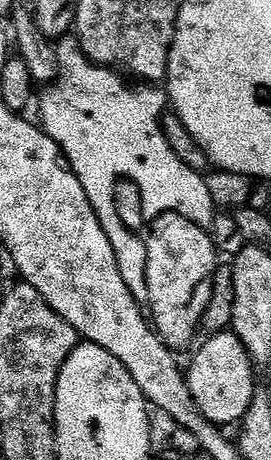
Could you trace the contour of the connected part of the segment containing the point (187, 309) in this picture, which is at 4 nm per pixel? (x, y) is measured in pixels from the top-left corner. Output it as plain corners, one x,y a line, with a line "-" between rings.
176,213
158,215
149,220
148,227
150,235
145,236
148,315
159,339
167,347
179,349
193,341
198,322
206,315
206,306
214,295
214,266
218,255
210,240
211,232

